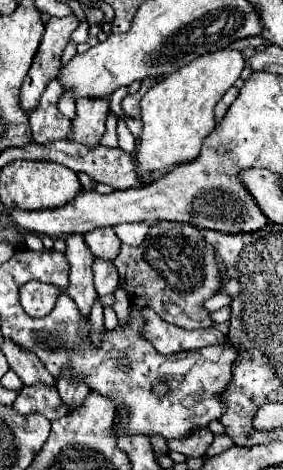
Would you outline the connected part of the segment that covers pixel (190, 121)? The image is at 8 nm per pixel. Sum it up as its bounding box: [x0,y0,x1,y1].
[137,49,245,171]

